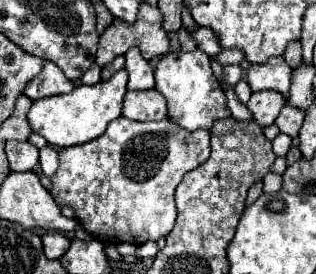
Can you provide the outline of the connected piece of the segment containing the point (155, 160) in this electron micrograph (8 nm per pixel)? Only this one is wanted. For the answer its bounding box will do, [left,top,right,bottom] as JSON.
[50,117,210,245]

